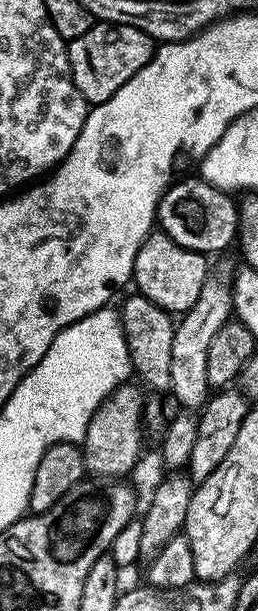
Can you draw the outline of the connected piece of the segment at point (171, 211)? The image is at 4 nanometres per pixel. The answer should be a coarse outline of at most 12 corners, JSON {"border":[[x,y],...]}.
{"border":[[202,178],[160,199],[159,231],[213,254],[238,236],[238,204]]}

